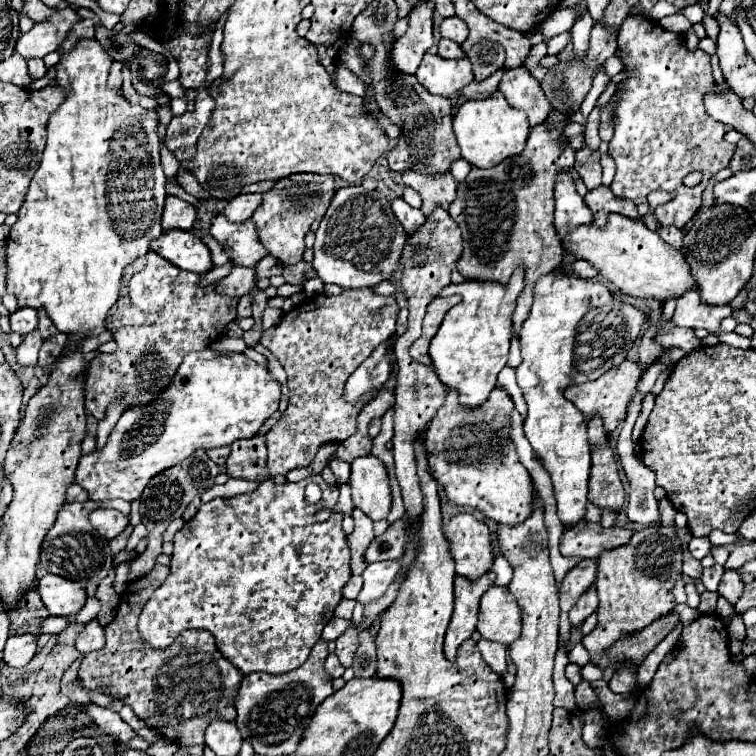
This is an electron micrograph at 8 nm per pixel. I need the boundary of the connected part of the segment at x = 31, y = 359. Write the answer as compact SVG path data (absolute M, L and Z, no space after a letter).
M34 329L32 333L28 333L24 337L24 341L20 343L20 347L16 349L16 359L20 365L24 367L34 367L38 361L38 351L42 347L42 335L38 329Z

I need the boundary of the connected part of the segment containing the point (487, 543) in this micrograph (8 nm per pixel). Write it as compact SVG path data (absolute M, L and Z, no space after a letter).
M460 513L444 525L444 537L450 543L456 575L476 581L492 567L492 541L490 529L474 519L470 513Z

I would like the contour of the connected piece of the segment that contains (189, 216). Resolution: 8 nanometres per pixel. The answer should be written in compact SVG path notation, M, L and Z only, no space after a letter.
M168 195L166 205L164 205L164 215L162 215L162 227L164 229L184 229L190 231L192 223L196 219L196 207Z

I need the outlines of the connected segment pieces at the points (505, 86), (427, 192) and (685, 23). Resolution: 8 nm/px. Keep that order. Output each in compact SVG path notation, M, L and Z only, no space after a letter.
M524 65L516 69L506 69L498 89L504 93L512 107L522 109L528 115L530 127L544 123L548 113L554 109L546 99L540 83L528 73Z
M402 173L402 181L420 193L424 217L428 217L436 207L448 211L450 203L456 199L456 181L452 175L426 177L422 173Z
M676 13L676 15L670 15L670 17L664 17L658 21L664 29L668 31L676 31L676 33L684 33L692 27L692 23L682 15L682 13Z

